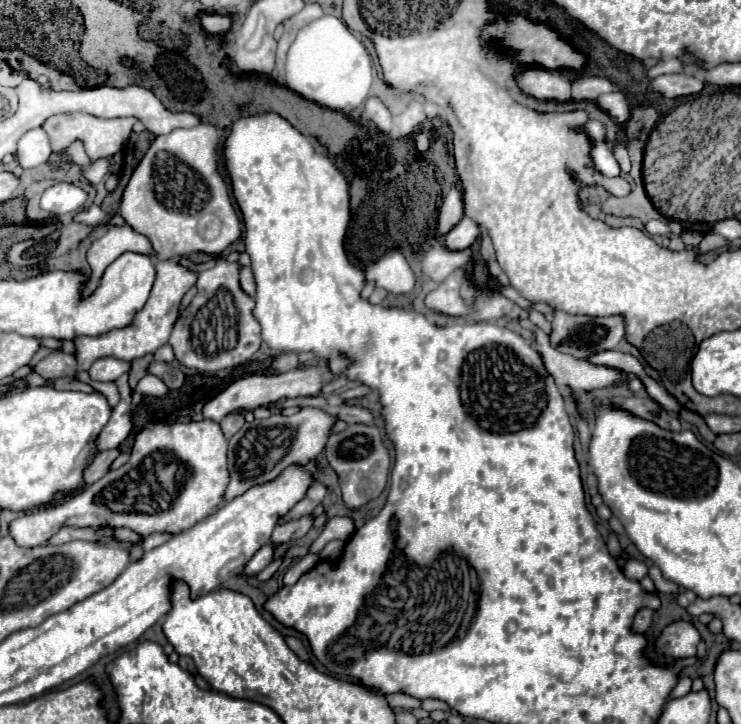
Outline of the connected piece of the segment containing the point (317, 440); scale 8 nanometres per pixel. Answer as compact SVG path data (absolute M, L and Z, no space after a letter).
M300 408L292 416L272 414L264 420L246 422L232 438L228 446L228 470L230 484L226 488L224 498L232 500L238 494L244 494L248 488L256 484L264 484L274 480L288 464L306 464L314 460L326 446L328 436L332 434L332 426L336 416L328 414L322 408Z

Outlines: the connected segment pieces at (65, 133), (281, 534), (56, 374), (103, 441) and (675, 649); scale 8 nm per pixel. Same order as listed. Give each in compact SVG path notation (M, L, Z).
M72 112L72 114L56 114L56 116L50 116L50 118L44 122L44 130L46 130L48 136L50 136L52 150L62 150L62 148L66 148L72 140L82 140L90 162L96 162L96 160L100 160L100 158L110 158L110 156L114 156L116 152L120 152L122 146L124 146L126 140L128 140L130 132L132 132L132 126L134 126L136 122L138 122L136 118L102 120L102 118L96 118L96 116L90 116L90 114Z
M308 514L308 516L300 516L296 520L288 520L280 526L274 528L272 532L272 542L274 544L284 544L284 542L290 542L290 540L298 540L302 538L314 524L314 516Z
M52 352L34 366L34 372L38 372L42 378L48 380L48 378L60 378L60 376L74 376L76 368L78 364L72 354Z
M128 374L116 380L120 390L120 404L112 410L112 416L108 424L102 428L100 436L96 438L96 450L104 452L110 448L118 448L120 442L130 434L132 430L132 406L130 406L130 386L128 386Z
M676 620L662 630L656 642L656 650L660 650L668 658L686 658L696 654L698 642L700 634L694 628L694 624L686 620Z

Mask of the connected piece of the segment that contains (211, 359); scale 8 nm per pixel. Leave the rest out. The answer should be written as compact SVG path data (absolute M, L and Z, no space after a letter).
M220 258L210 270L200 272L196 282L198 296L188 304L168 340L180 364L198 372L218 372L244 364L260 348L260 324L252 316L254 300L242 292L238 270L238 262Z

